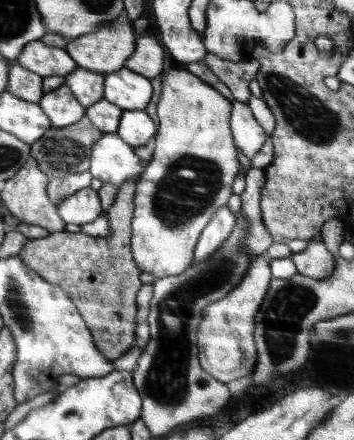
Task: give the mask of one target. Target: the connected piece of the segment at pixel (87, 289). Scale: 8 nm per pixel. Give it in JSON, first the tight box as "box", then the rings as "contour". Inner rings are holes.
{"box":[19,179,143,364],"contour":[[[130,179],[122,184],[118,190],[114,203],[107,205],[110,234],[108,236],[92,236],[82,231],[71,233],[69,231],[50,233],[47,237],[28,239],[19,252],[20,259],[36,273],[42,275],[48,282],[56,282],[60,288],[67,292],[75,307],[79,310],[86,326],[92,326],[91,334],[96,334],[96,346],[100,346],[100,354],[103,354],[113,364],[127,350],[136,346],[136,326],[138,326],[138,291],[143,285],[140,280],[142,270],[134,260],[134,252],[131,250],[131,222],[134,217],[136,193],[135,181]]]}

